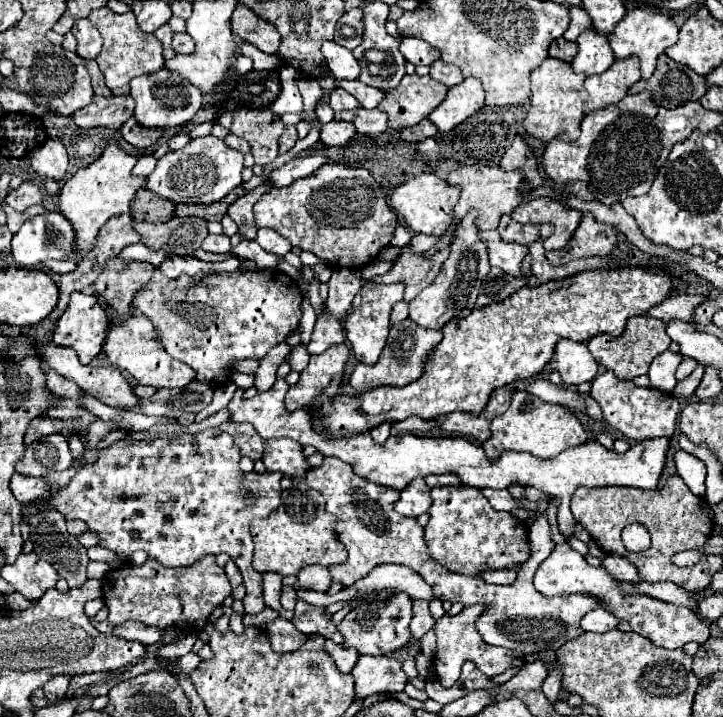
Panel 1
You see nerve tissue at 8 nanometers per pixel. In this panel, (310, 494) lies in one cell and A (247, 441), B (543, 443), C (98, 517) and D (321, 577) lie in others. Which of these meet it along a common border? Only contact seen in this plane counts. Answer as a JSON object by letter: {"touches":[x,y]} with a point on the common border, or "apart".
{"A":"apart","B":"apart","C":{"touches":[252,537]},"D":{"touches":[310,565]}}

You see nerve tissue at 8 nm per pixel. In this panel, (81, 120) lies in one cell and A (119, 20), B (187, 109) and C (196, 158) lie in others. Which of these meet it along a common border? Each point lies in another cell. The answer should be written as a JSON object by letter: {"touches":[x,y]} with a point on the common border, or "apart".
{"A":{"touches":[120,95]},"B":{"touches":[134,104]},"C":"apart"}

